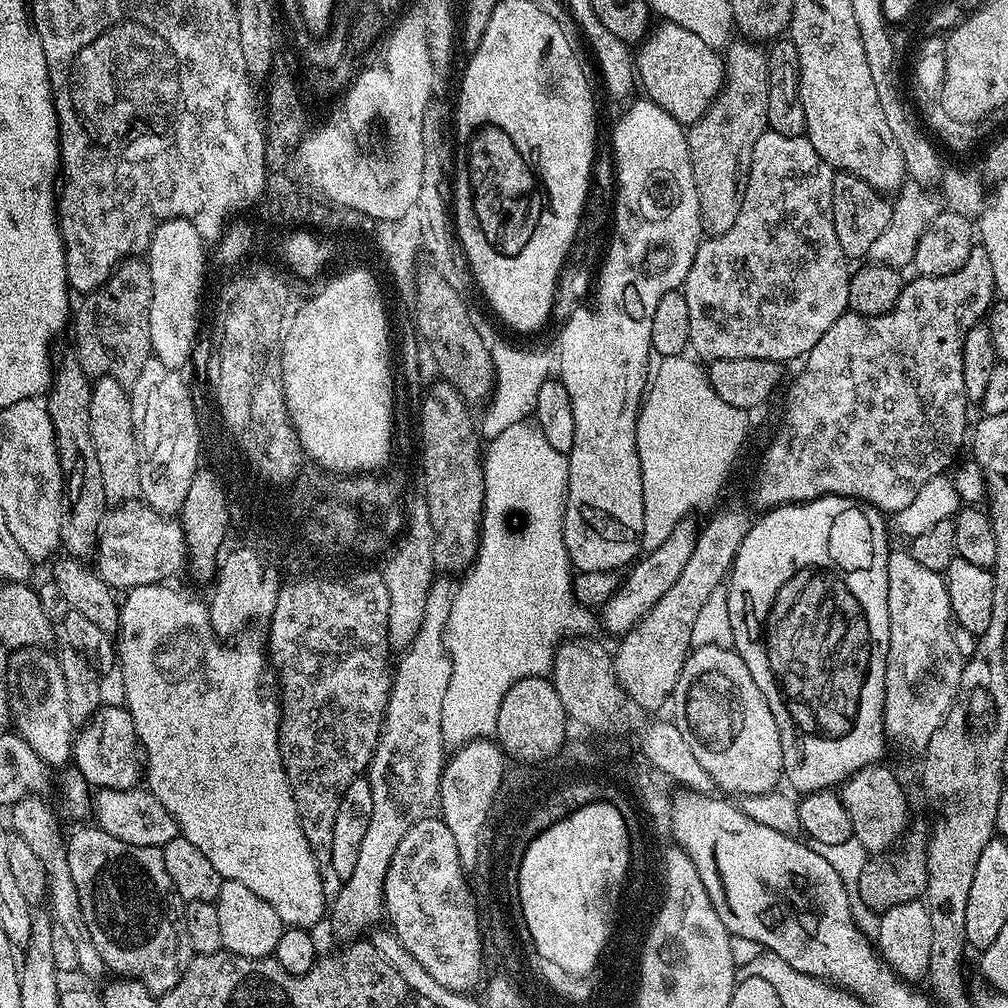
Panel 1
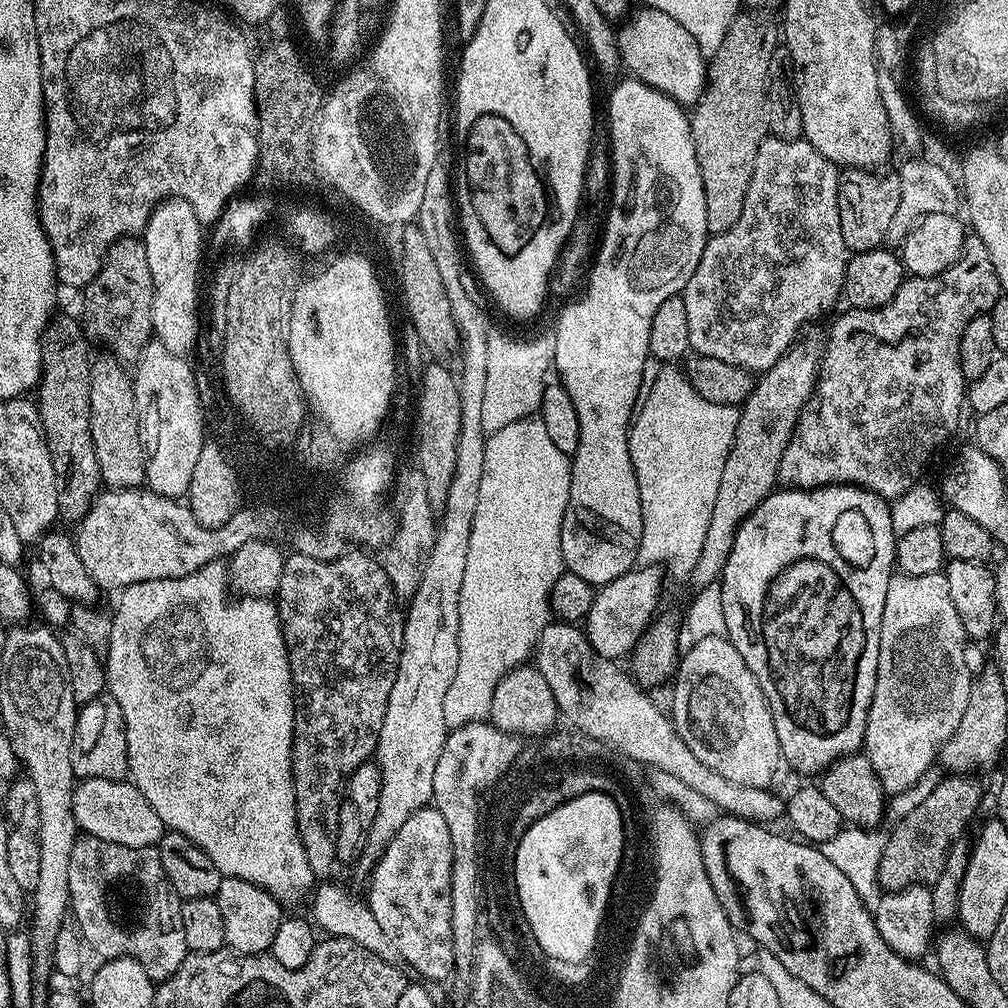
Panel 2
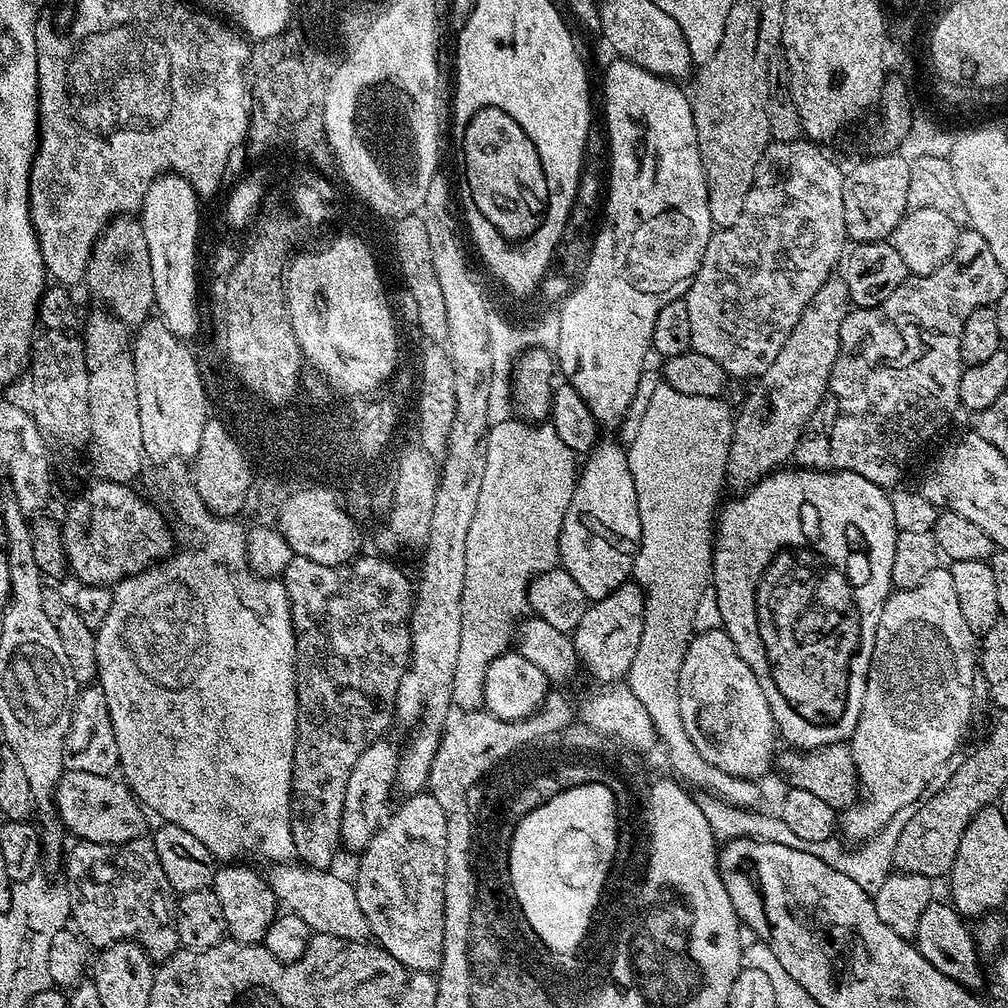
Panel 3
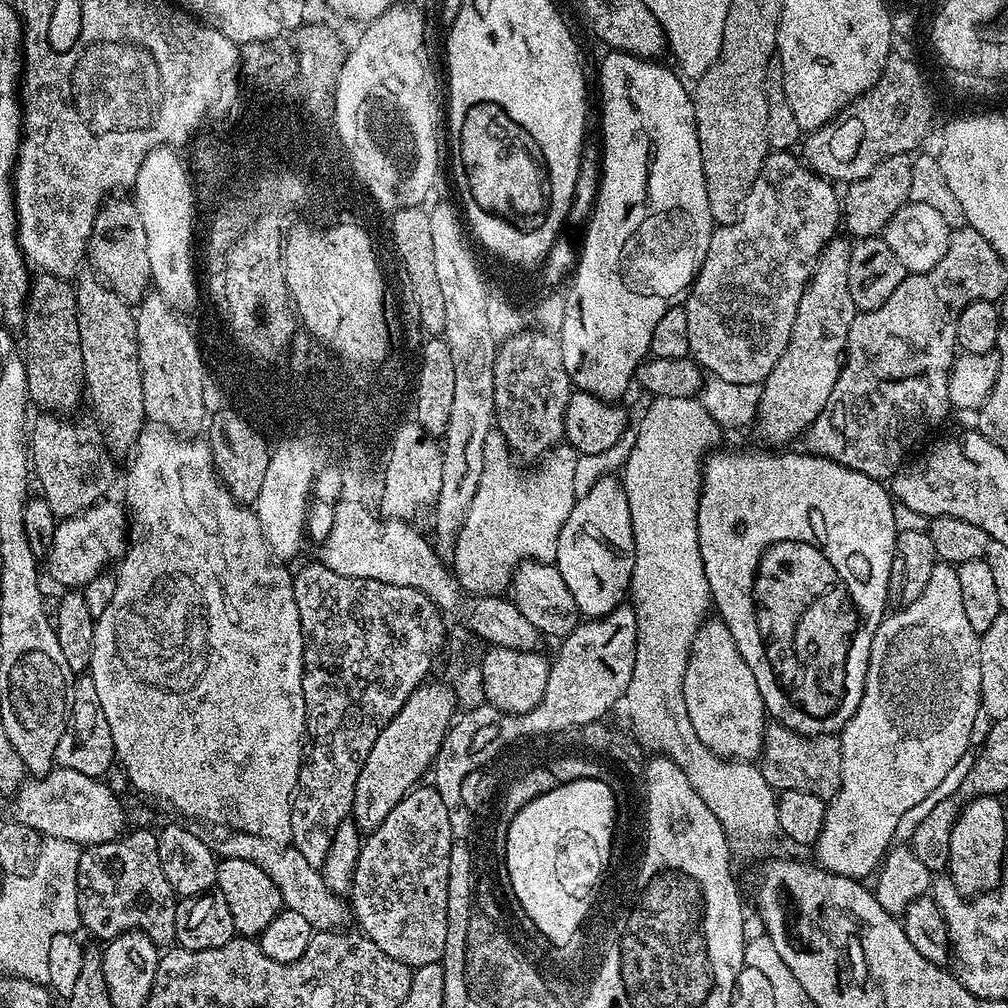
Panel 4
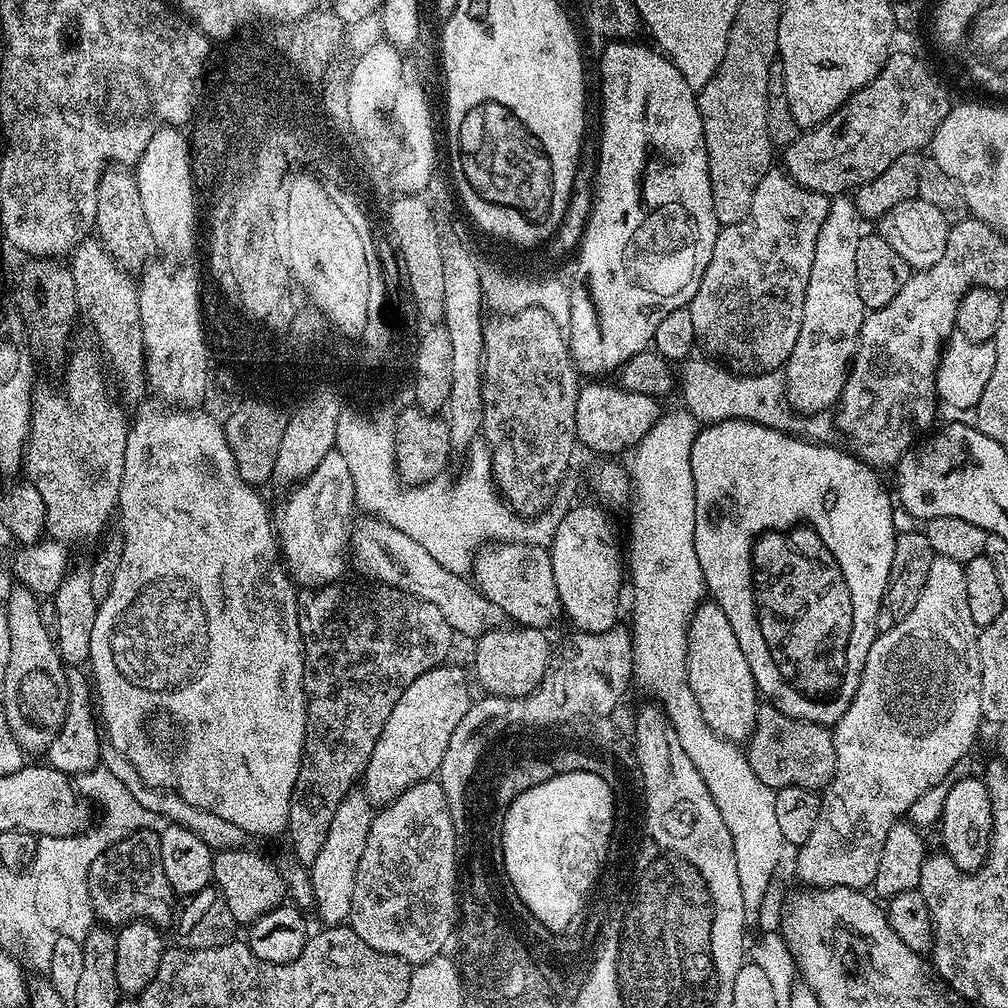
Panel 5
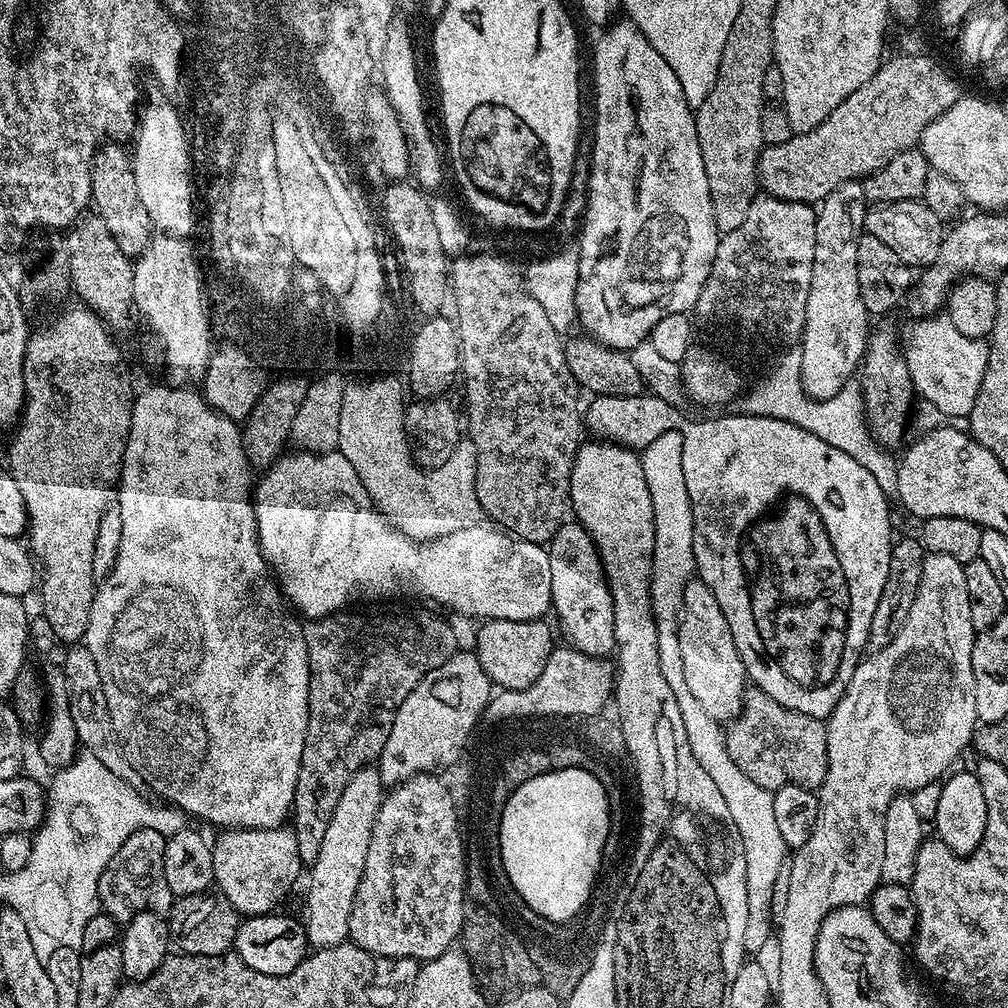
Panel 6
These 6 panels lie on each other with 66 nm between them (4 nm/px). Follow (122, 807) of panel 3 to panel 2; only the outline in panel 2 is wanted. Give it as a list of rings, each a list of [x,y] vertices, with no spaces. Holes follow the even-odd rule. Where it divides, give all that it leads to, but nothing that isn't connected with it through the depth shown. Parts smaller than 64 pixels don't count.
[[[93,776],[81,779],[72,789],[72,809],[81,833],[106,842],[118,842],[122,846],[150,848],[159,845],[166,831],[154,806],[150,806],[135,784],[127,779],[107,780]]]

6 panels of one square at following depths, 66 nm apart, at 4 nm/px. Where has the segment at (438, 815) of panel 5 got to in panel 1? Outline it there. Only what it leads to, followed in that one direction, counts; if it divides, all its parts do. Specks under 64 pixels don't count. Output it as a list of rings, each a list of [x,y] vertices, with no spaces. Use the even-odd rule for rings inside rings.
[[[425,818],[410,826],[410,830],[406,830],[406,838],[398,842],[394,858],[390,858],[390,870],[386,870],[384,883],[386,920],[387,923],[392,923],[389,924],[391,931],[395,932],[402,946],[406,946],[406,950],[410,950],[410,954],[414,954],[414,958],[422,962],[423,968],[438,982],[442,982],[442,986],[455,992],[471,993],[479,989],[486,971],[483,942],[480,937],[482,916],[478,911],[477,902],[475,904],[472,901],[471,891],[473,892],[470,880],[465,875],[465,868],[458,858],[458,846],[454,846],[454,838],[450,835],[450,830],[446,830],[443,820]]]

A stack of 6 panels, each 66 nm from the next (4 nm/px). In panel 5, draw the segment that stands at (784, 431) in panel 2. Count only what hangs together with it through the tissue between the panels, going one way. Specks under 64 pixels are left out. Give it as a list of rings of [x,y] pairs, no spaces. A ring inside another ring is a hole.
[[[841,194],[829,201],[826,219],[822,222],[814,248],[814,266],[810,266],[810,282],[806,282],[806,298],[802,306],[802,326],[798,330],[798,342],[794,342],[794,350],[782,369],[788,402],[801,416],[827,413],[827,408],[831,409],[839,401],[846,386],[848,369],[852,366],[858,334],[862,330],[866,315],[862,298],[858,298],[857,271],[854,270],[854,257],[862,235],[860,224],[862,225],[862,218],[857,212],[855,201],[849,195]]]

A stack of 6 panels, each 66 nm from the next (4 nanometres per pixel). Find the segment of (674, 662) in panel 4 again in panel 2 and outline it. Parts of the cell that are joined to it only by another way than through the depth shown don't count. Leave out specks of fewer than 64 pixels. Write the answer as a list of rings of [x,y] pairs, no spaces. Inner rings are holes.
[[[679,367],[657,368],[660,369],[657,370],[652,385],[651,380],[647,385],[628,430],[630,462],[634,462],[638,498],[642,502],[642,538],[638,560],[644,566],[663,566],[666,572],[668,567],[669,577],[672,575],[676,580],[687,581],[702,554],[706,530],[710,530],[710,514],[714,514],[718,482],[722,482],[722,470],[726,467],[726,454],[730,454],[730,446],[738,430],[740,408],[702,398],[702,394],[694,390]]]

